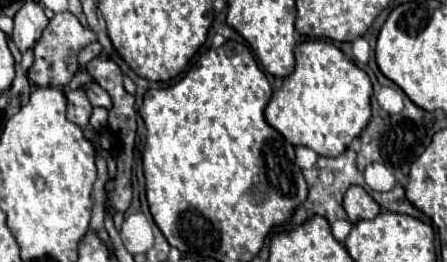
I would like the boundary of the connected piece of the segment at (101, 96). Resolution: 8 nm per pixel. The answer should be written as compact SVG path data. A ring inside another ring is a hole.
M87 84L85 86L85 92L87 92L87 96L89 96L89 100L91 100L93 106L101 106L105 110L111 110L113 102L111 102L109 94L99 84Z

